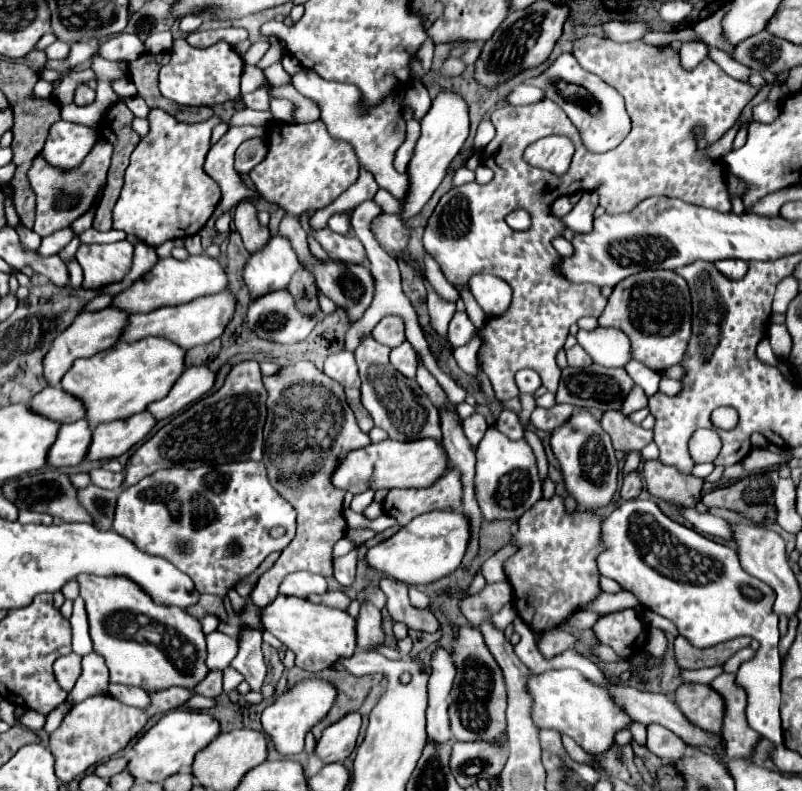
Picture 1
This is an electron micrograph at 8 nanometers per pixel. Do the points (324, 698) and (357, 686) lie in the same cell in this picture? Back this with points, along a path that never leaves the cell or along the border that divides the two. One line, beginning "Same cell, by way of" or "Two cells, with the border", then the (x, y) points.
Two cells, with the border (312, 731), (321, 720), (326, 718), (338, 696), (335, 683), (313, 676)

